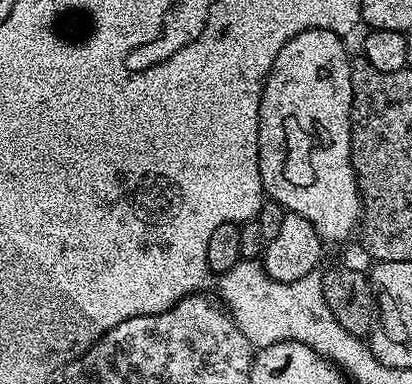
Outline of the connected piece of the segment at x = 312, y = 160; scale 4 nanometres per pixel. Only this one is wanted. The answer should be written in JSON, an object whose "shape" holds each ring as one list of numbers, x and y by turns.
{"shape":[[310,29,296,33,277,55,271,68,271,74,263,85,263,94,259,104,259,166,263,180,263,192,270,200,282,205,289,213,296,213,313,223,317,235,325,243,331,241,347,241,351,232,358,230,361,225,363,203,359,200,359,181,355,178,355,168,351,162,351,104,353,103,353,83,351,82,352,58,347,58,347,49,343,46,344,38,328,29]]}

